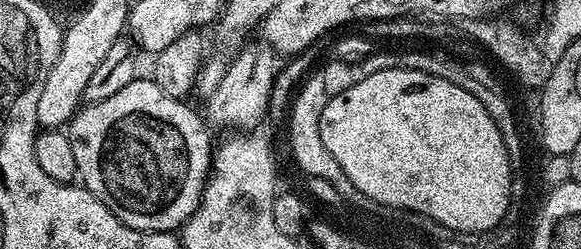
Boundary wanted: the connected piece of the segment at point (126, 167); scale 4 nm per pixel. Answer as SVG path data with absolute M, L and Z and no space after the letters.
M135 79L128 87L120 87L116 95L100 99L100 103L83 104L70 121L68 132L81 184L128 227L145 233L178 231L200 203L210 175L212 144L207 122L202 122L197 111L186 104L160 91L153 79Z

